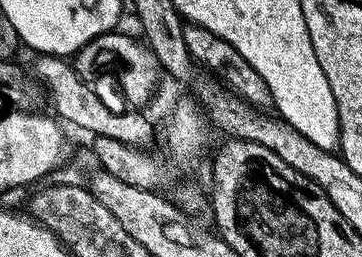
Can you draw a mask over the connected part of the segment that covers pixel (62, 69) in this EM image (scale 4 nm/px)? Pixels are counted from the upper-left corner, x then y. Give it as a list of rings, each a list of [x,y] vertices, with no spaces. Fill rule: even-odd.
[[[42,56],[41,65],[37,71],[38,80],[44,85],[46,92],[51,95],[57,114],[65,123],[91,133],[93,137],[115,139],[121,145],[133,148],[150,148],[155,139],[152,123],[145,117],[146,114],[137,111],[125,111],[125,114],[115,113],[92,90],[88,82],[82,80],[76,68],[64,58]]]

